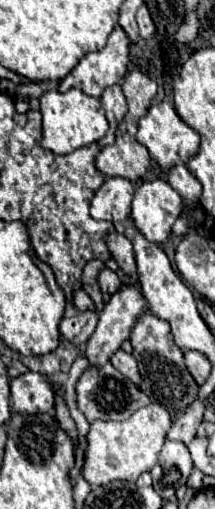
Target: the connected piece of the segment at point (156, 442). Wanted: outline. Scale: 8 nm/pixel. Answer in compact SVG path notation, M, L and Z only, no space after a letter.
M150 404L146 408L140 408L132 414L130 420L124 422L102 422L96 420L90 424L90 432L86 436L88 442L88 454L82 468L82 474L86 482L92 486L102 486L114 480L126 480L136 482L136 478L142 472L148 472L156 466L158 454L162 450L162 444L166 440L166 432L172 426L170 414L160 404Z

